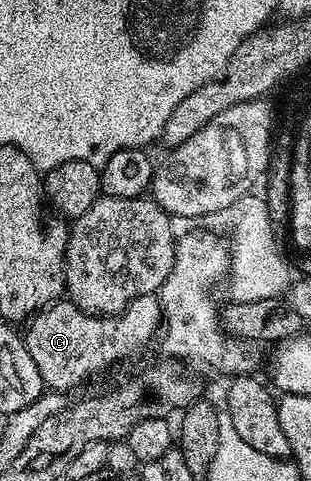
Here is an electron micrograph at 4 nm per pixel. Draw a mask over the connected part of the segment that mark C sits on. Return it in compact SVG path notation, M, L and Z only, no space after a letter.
M142 295L134 299L119 315L90 315L70 301L56 301L49 307L32 315L26 324L25 342L37 373L41 373L44 384L52 392L68 393L79 387L90 375L119 363L122 359L131 359L151 338L158 336L163 322L163 310L155 295Z

